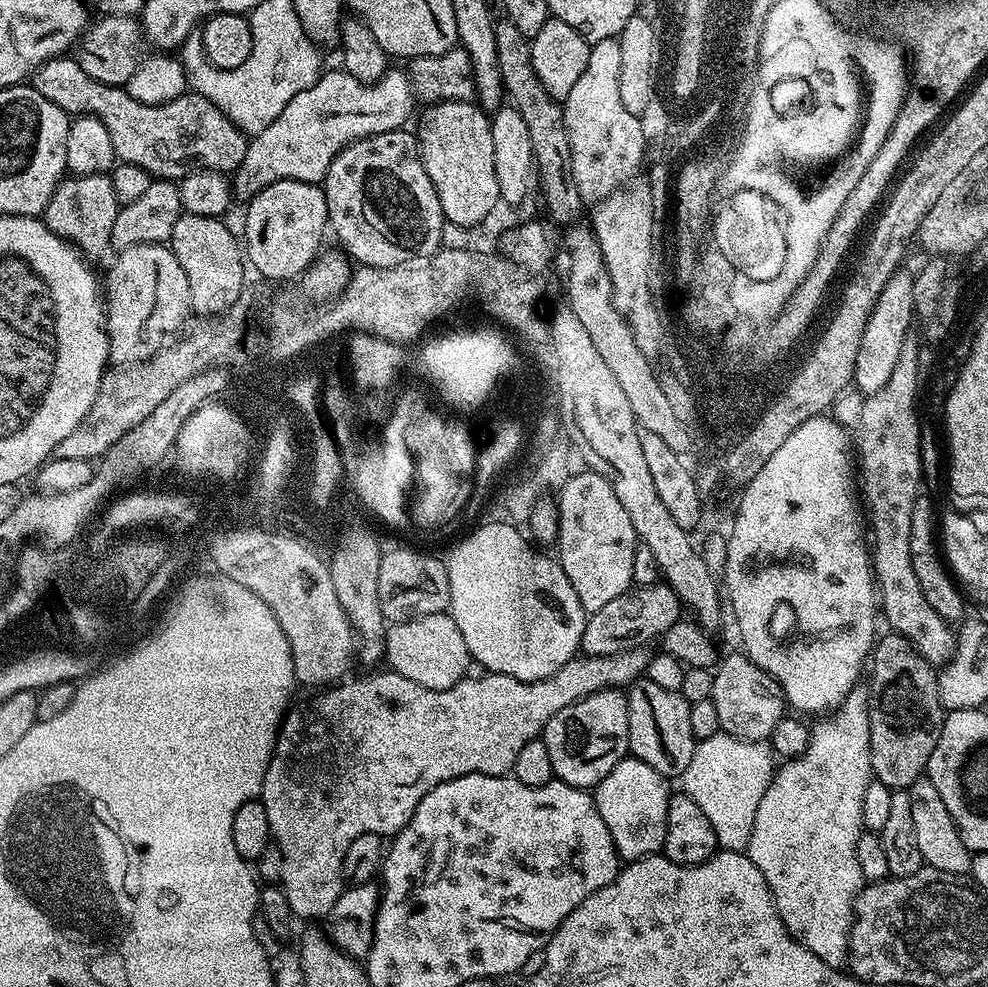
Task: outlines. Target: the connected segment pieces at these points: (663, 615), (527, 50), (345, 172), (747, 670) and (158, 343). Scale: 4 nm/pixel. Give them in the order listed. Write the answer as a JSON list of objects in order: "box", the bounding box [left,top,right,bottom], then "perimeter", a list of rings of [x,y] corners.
[{"box":[580,582,681,656],"perimeter":[[[657,582],[645,588],[633,586],[585,619],[580,652],[586,656],[609,656],[631,648],[644,648],[655,636],[656,639],[663,637],[664,632],[681,618],[680,599],[669,584]]]},{"box":[494,18,582,224],"perimeter":[[[507,18],[495,21],[496,33],[494,42],[498,46],[498,66],[502,74],[502,82],[511,107],[522,114],[527,128],[530,129],[530,146],[532,159],[538,175],[538,184],[544,190],[544,202],[548,212],[560,224],[568,224],[580,216],[582,201],[578,194],[578,186],[574,182],[572,169],[572,151],[570,150],[570,134],[566,130],[564,110],[561,101],[554,99],[538,82],[538,74],[534,74],[532,50],[529,37],[514,26]]]},{"box":[322,130,446,268],"perimeter":[[[397,130],[394,132],[383,132],[382,134],[367,136],[358,142],[346,145],[334,158],[334,162],[330,162],[330,170],[324,175],[322,187],[324,197],[326,198],[326,206],[328,207],[328,223],[330,225],[331,235],[333,232],[333,234],[340,239],[341,245],[339,244],[339,247],[343,249],[357,265],[378,268],[394,267],[401,265],[402,262],[413,261],[414,258],[426,258],[428,255],[433,255],[442,248],[440,239],[444,236],[446,221],[442,214],[442,206],[438,202],[438,194],[434,190],[434,182],[430,182],[430,174],[426,174],[426,166],[420,157],[420,144],[411,131]]]},{"box":[711,650,786,741],"perimeter":[[[736,650],[717,663],[713,673],[711,699],[718,710],[720,731],[739,740],[767,741],[774,726],[786,715],[786,701],[779,684],[766,675],[743,651]]]},{"box":[106,243,190,366],"perimeter":[[[167,243],[130,246],[116,257],[108,272],[108,284],[106,280],[108,359],[116,366],[141,364],[159,352],[169,338],[175,337],[185,327],[190,316],[190,282],[186,282],[186,270],[182,270],[182,262],[178,262]]]}]

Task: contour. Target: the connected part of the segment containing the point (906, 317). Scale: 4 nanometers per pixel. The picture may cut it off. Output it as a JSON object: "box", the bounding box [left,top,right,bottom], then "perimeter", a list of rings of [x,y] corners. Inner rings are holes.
{"box":[853,271,916,396],"perimeter":[[[893,271],[892,276],[882,286],[875,311],[871,313],[866,322],[853,370],[854,388],[857,388],[860,394],[864,396],[874,394],[878,390],[882,390],[882,386],[886,386],[886,381],[890,378],[895,363],[898,362],[898,353],[902,350],[902,342],[906,340],[913,329],[911,326],[916,311],[914,310],[914,282],[912,277],[911,271]]]}

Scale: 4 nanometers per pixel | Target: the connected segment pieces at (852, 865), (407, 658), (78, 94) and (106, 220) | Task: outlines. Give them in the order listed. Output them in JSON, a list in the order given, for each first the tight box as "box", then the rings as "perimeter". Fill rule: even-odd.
[{"box":[746,687,873,970],"perimeter":[[[867,687],[852,688],[839,708],[827,718],[817,720],[820,721],[816,725],[811,725],[804,753],[785,759],[781,763],[784,765],[775,769],[766,794],[762,794],[762,802],[758,802],[746,855],[762,870],[762,878],[766,878],[772,901],[792,939],[831,968],[840,970],[848,958],[848,930],[852,927],[856,898],[866,883],[862,866],[858,866],[856,843],[864,828],[862,794],[866,794],[866,786],[873,779]]]},{"box":[384,612,470,692],"perimeter":[[[448,612],[426,614],[422,618],[392,624],[384,638],[384,654],[387,667],[391,671],[435,692],[446,690],[463,680],[470,659],[466,638],[462,638],[458,622],[454,622],[454,618]]]},{"box":[30,55,249,182],"perimeter":[[[67,55],[47,60],[30,77],[30,86],[54,106],[69,114],[97,116],[114,142],[117,161],[134,162],[158,180],[178,182],[195,172],[235,173],[248,149],[249,137],[240,131],[214,102],[188,90],[164,104],[146,105],[136,101],[127,87],[103,84]]]},{"box":[42,175,121,262],"perimeter":[[[69,175],[54,190],[50,202],[43,210],[42,219],[51,232],[61,236],[69,244],[75,244],[89,261],[96,262],[104,251],[112,248],[114,220],[121,207],[118,198],[114,198],[111,175]]]}]

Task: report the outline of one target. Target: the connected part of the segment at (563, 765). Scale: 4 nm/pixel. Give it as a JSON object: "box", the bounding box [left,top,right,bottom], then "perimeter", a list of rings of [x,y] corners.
{"box":[542,688,629,789],"perimeter":[[[615,688],[590,694],[558,710],[558,714],[546,722],[542,738],[546,742],[546,750],[550,750],[555,779],[575,788],[595,789],[602,778],[606,778],[606,774],[610,774],[610,770],[629,755],[628,697]]]}

